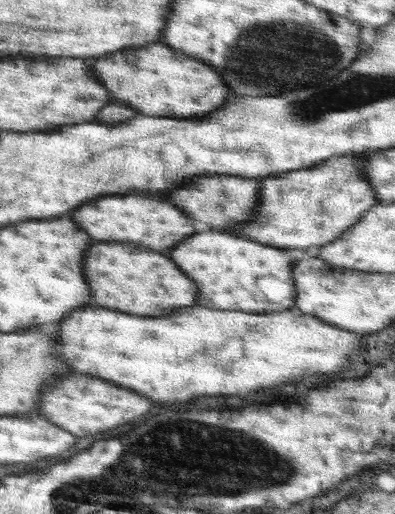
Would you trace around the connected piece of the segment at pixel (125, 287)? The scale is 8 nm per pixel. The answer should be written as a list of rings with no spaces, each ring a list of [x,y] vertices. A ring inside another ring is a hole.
[[[97,242],[89,248],[85,258],[85,274],[93,292],[93,302],[109,308],[139,316],[163,316],[175,314],[187,306],[197,304],[199,288],[197,284],[183,274],[183,270],[167,256],[153,252],[145,246],[135,244],[113,244]]]

